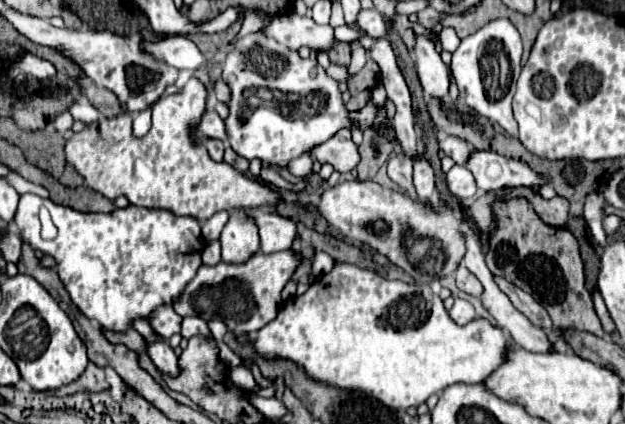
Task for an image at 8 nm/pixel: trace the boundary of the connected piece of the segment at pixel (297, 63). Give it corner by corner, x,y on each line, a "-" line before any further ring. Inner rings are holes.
257,33
257,57
273,55
285,61
285,67
275,75
263,75
253,59
247,59
251,51
251,37
237,41
237,47
227,55
221,79
231,89
231,99
227,101
229,115
225,119
227,143
229,147
247,161
259,159
261,167
267,169
287,169
289,161
311,155
311,151
331,139
341,129
353,129
357,121
349,117
349,111
341,99
341,91
335,79
317,63
317,59
303,59
297,51
279,45
273,37
-
287,103
301,103
303,123
293,123
293,113

